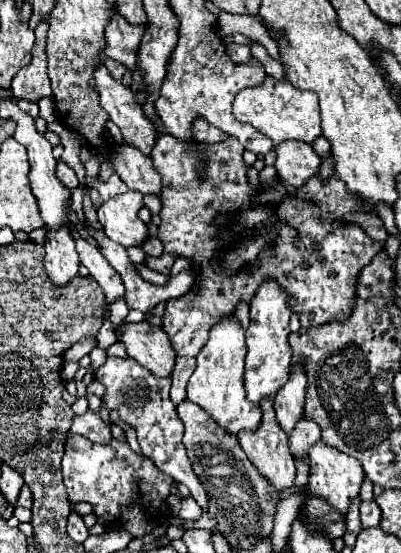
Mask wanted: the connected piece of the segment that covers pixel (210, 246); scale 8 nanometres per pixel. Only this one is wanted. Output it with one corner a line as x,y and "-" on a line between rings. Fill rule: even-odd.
169,134
159,136
151,152
153,166
163,182
163,192
159,196
163,204
159,240
163,242
165,252
189,258
195,276
193,288
185,296
169,300
163,314
163,330
179,356
197,356
207,342
209,328
223,316
233,314
237,302
251,302
263,278
275,278
287,288
289,308
299,314
303,328
345,322
357,304
357,278
361,270
385,250
385,242
371,240
361,226
337,224
337,218
345,212
369,210
369,204
353,198
341,180
333,176
327,184
321,184
317,174
305,188
289,188
289,184
279,180
275,188
265,190
265,194
251,194
247,182
249,166
243,162
243,152
245,148
237,138
229,138
225,144
205,146
209,164
203,176
199,176
199,156
-
217,216
233,216
233,220
229,226
219,228
213,224
-
249,216
253,216
257,224
249,226
-
271,230
277,232
277,244
259,254
259,268
251,268
249,276
245,272
247,268
241,268
237,276
227,276
223,272
223,252
251,232
259,234
-
215,234
221,234
223,240
211,240

